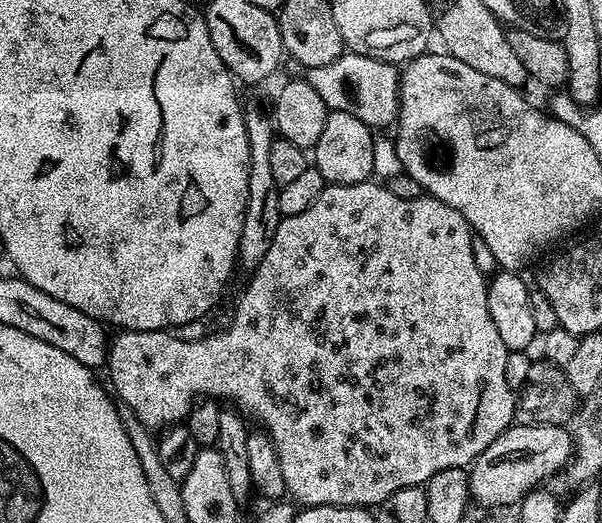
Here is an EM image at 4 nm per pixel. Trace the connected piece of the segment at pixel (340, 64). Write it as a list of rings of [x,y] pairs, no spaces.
[[[344,52],[331,64],[306,69],[303,77],[319,92],[329,111],[351,112],[351,116],[374,128],[392,127],[397,121],[397,110],[401,107],[401,75],[394,63]]]

